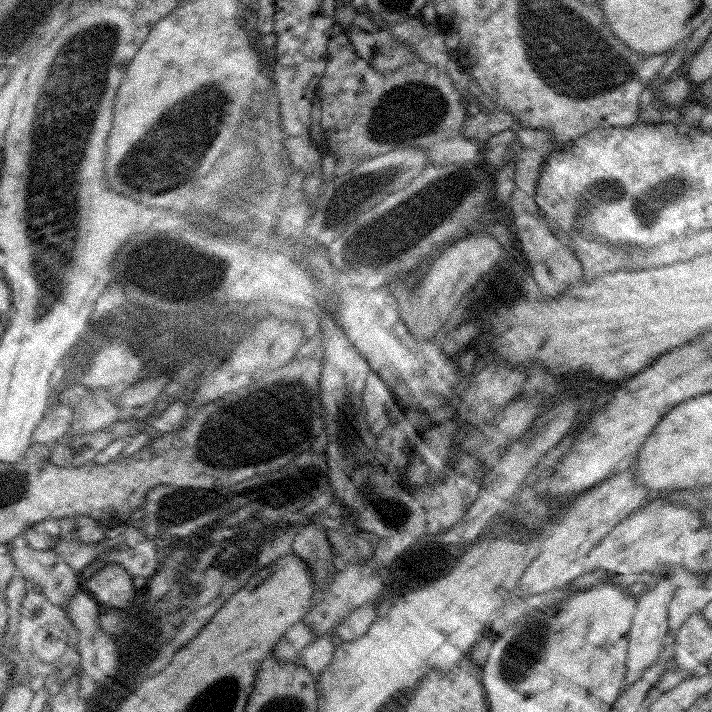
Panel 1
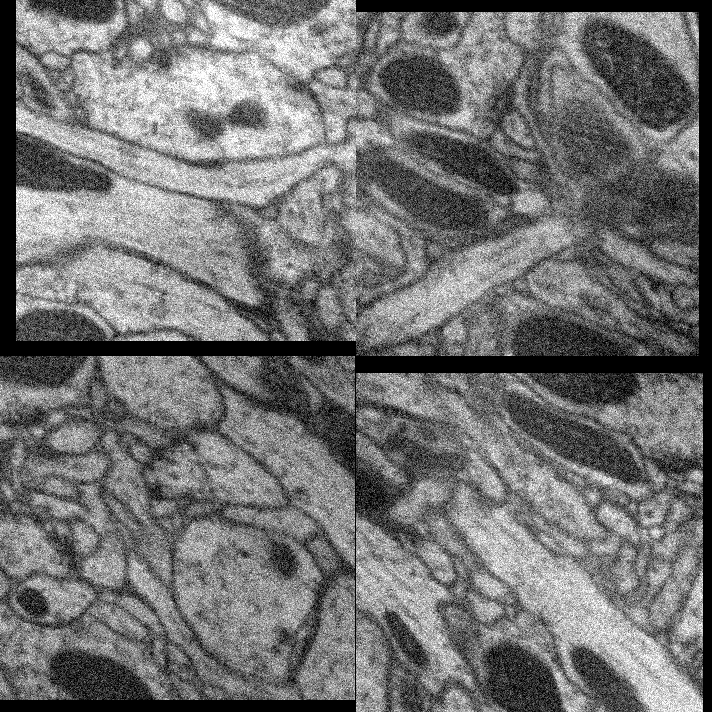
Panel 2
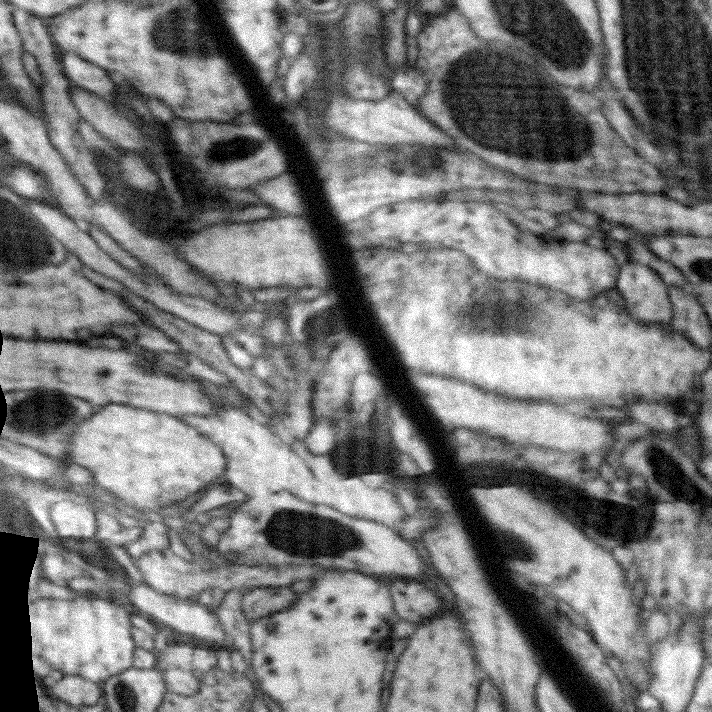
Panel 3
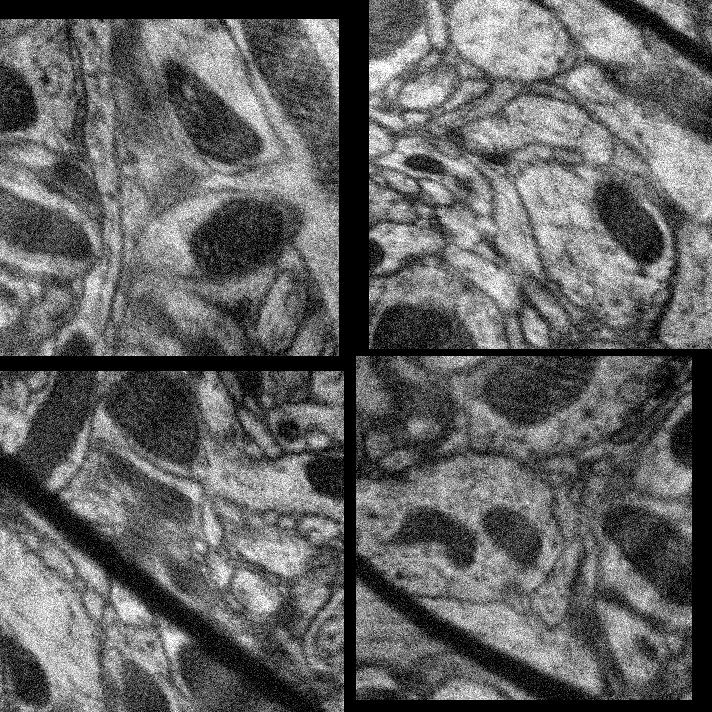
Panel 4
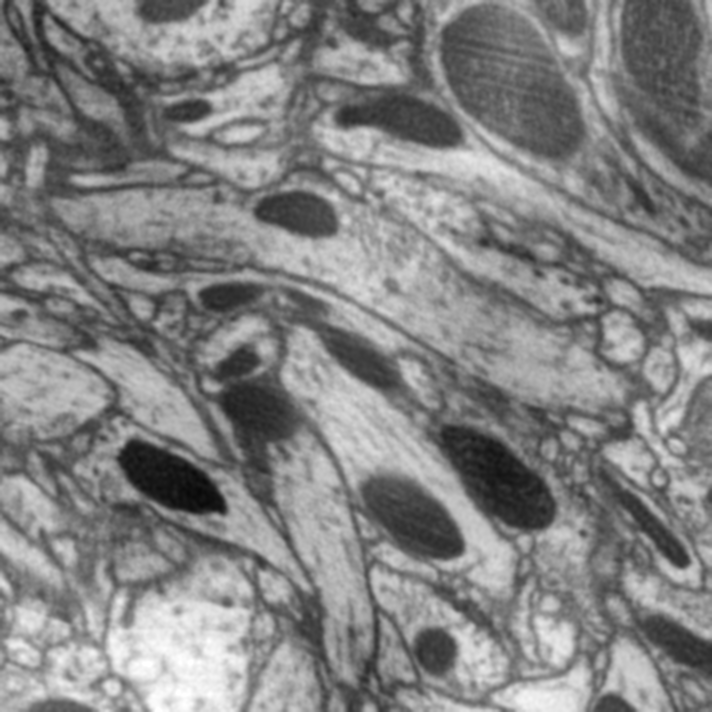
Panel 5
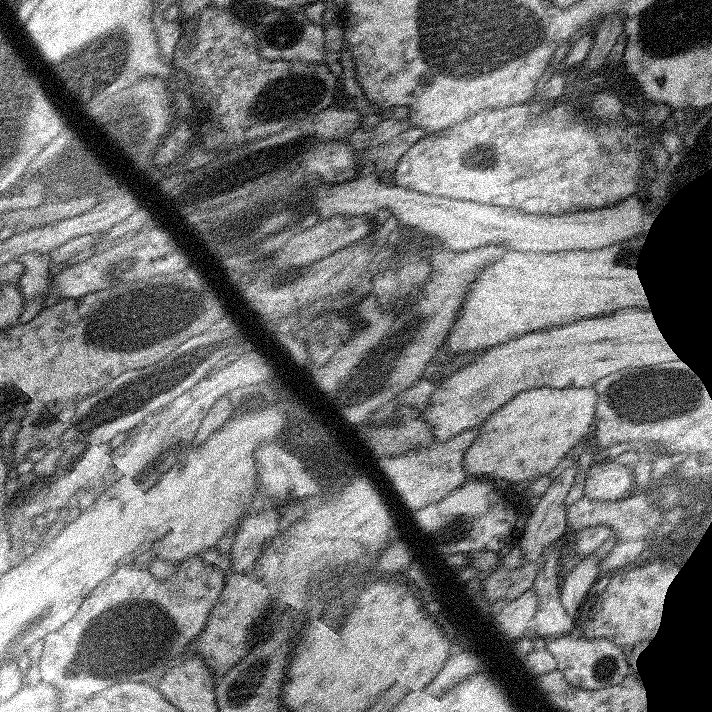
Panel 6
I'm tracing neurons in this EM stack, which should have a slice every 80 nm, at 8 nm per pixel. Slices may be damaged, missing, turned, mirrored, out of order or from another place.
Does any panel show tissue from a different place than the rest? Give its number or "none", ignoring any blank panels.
none

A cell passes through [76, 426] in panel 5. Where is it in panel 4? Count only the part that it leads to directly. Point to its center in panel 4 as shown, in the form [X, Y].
[512, 38]

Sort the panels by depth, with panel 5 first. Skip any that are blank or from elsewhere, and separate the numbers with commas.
5, 3, 6, 2, 1, 4

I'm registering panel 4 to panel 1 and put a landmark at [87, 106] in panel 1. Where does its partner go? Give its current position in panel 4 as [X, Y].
[267, 71]

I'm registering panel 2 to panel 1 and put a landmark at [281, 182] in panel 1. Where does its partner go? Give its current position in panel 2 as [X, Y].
[552, 137]

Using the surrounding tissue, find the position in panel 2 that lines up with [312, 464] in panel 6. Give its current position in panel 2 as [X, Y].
[379, 496]

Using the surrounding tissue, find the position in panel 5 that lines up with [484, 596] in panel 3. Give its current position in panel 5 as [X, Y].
[334, 606]

